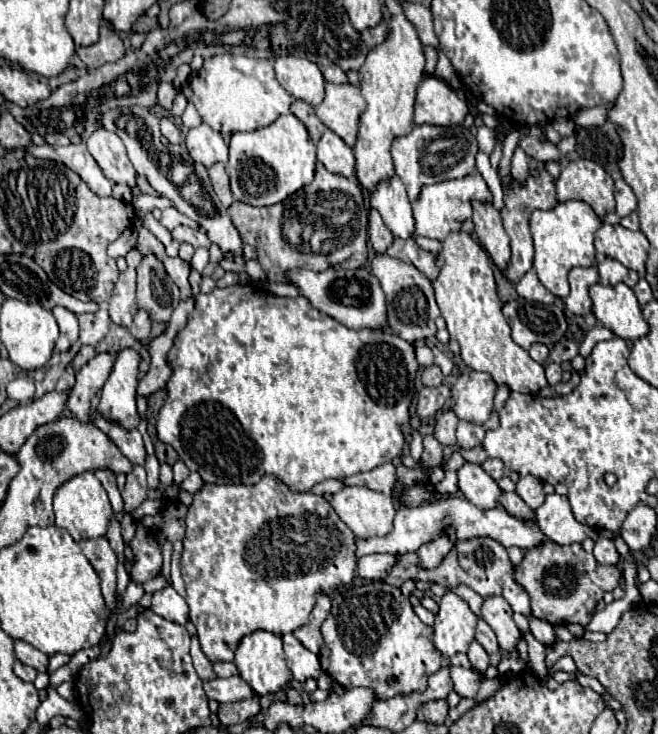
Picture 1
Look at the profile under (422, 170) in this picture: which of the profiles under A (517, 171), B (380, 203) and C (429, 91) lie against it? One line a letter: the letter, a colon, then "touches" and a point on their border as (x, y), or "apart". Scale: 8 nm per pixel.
A: apart
B: touches (404, 186)
C: touches (437, 125)

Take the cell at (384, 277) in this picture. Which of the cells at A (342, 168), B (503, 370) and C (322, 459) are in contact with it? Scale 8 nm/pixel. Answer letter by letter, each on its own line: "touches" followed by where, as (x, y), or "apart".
A: apart
B: touches (435, 298)
C: touches (402, 338)

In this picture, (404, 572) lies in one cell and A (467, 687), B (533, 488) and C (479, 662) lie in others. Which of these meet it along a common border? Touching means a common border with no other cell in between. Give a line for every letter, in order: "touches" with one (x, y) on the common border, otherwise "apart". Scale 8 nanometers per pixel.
A: apart
B: apart
C: apart

